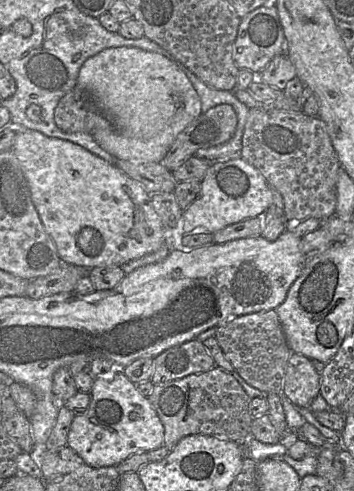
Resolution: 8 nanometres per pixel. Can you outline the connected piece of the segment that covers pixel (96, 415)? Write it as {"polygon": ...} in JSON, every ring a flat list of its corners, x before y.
{"polygon":[[121,372,94,379,88,409,75,415,68,434,68,447,91,467,117,466,128,457,158,449,164,444,164,427,149,400]]}

